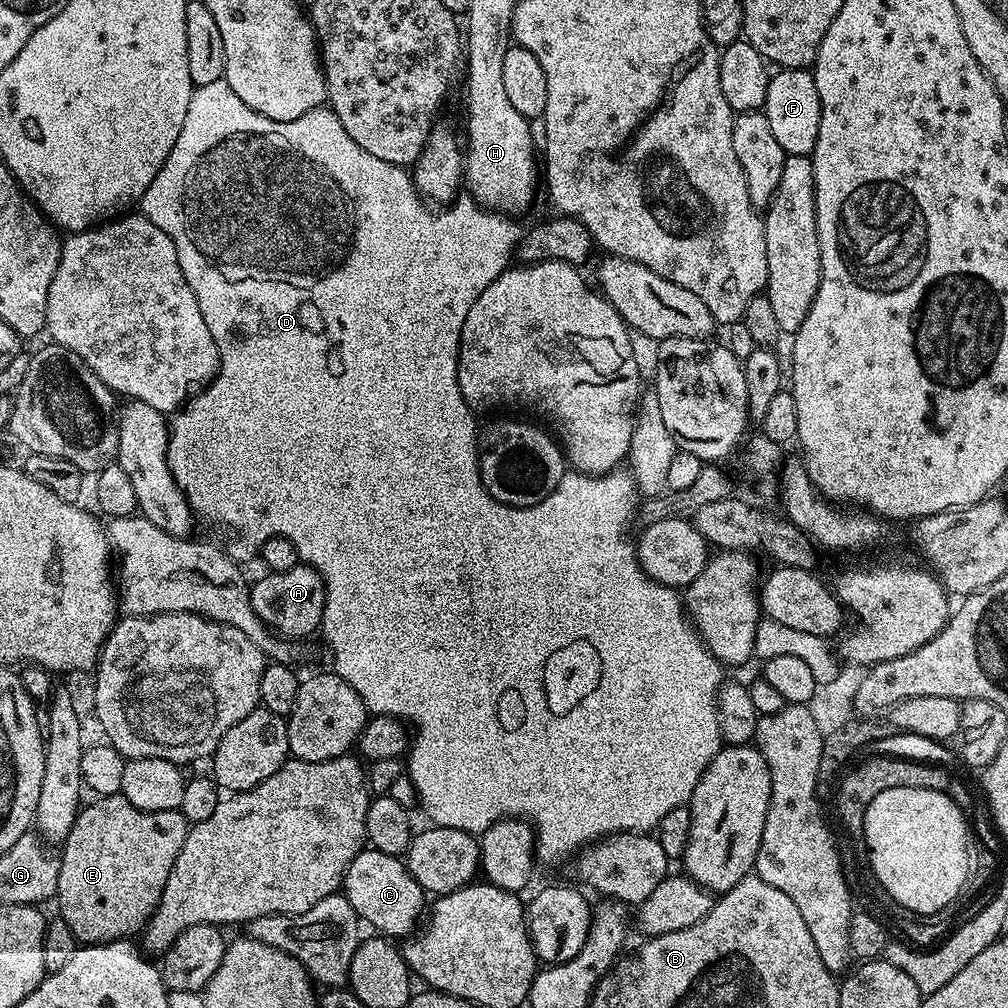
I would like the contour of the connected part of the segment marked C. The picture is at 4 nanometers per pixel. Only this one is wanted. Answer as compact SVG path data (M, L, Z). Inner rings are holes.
M371 846L365 847L350 862L344 875L342 894L348 899L350 906L354 906L361 921L385 938L411 937L426 912L426 893L410 874L407 863L399 856L382 854Z

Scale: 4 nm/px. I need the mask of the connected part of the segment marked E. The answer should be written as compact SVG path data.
M121 794L93 800L93 804L85 803L81 807L70 834L64 839L64 853L58 856L60 869L55 895L55 899L60 900L58 916L74 930L81 945L132 938L136 931L137 935L147 925L160 904L166 878L170 878L170 870L182 850L182 842L186 842L190 827L188 819L179 810L147 812L131 805Z

